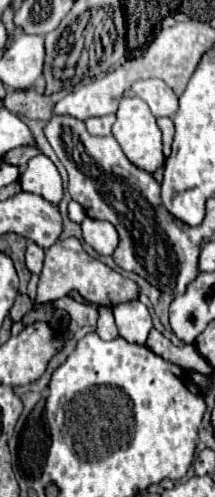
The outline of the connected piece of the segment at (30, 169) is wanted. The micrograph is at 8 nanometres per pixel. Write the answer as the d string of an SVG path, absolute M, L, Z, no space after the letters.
M39 154L29 160L25 172L21 174L23 192L37 194L51 204L59 204L63 198L63 184L55 164L45 156Z

